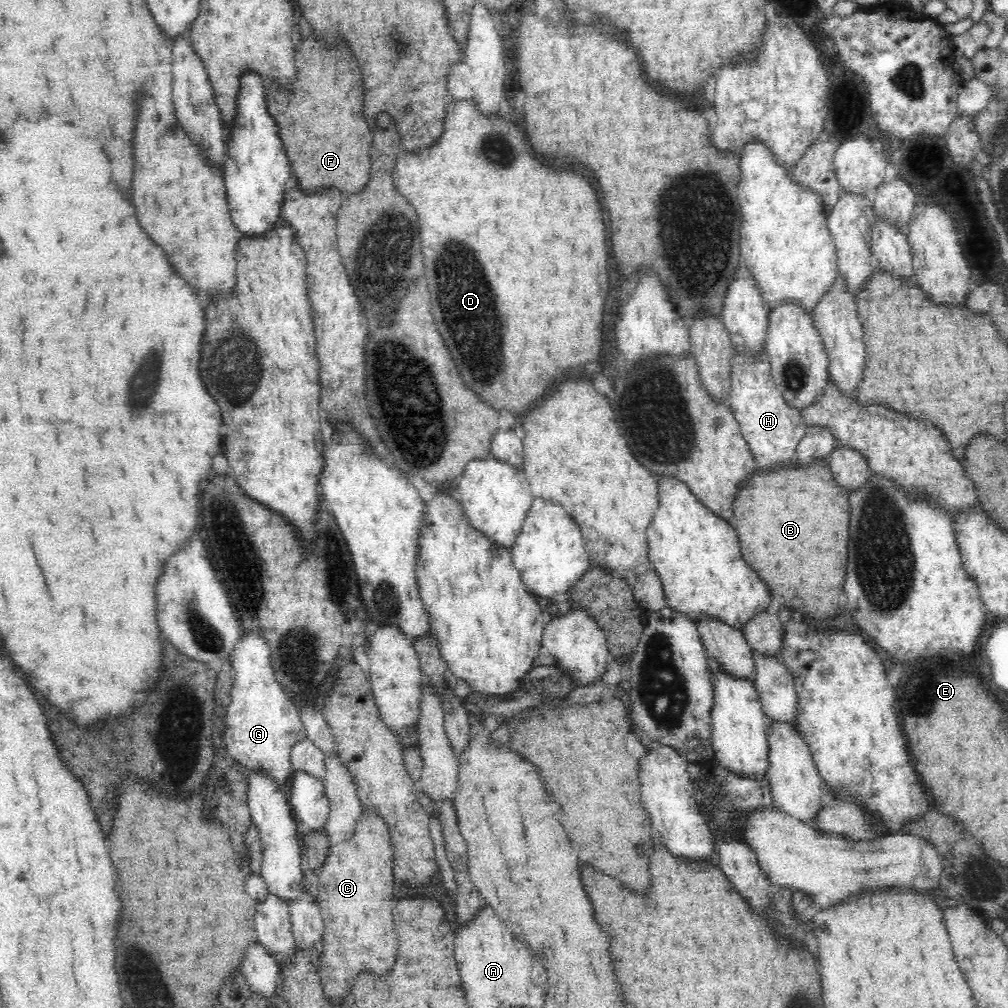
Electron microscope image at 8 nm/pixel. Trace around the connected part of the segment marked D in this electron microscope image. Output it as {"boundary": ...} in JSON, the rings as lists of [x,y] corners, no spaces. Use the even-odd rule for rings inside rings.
{"boundary":[[[448,99],[442,136],[427,147],[413,151],[405,150],[397,159],[393,168],[394,184],[397,185],[398,191],[412,202],[420,218],[426,278],[430,286],[430,296],[434,298],[432,314],[436,318],[438,330],[442,332],[442,338],[446,340],[446,346],[450,348],[450,354],[454,356],[454,362],[460,368],[462,378],[466,380],[470,389],[482,396],[482,399],[494,406],[498,412],[524,412],[530,406],[530,402],[542,396],[546,388],[552,382],[556,382],[556,376],[560,372],[578,372],[588,360],[596,360],[596,356],[600,354],[600,344],[596,342],[602,342],[602,312],[606,294],[609,292],[608,244],[604,214],[594,184],[588,176],[574,168],[558,168],[552,166],[548,160],[538,158],[512,118],[504,118],[500,111],[482,112],[478,103],[473,100]]]}

